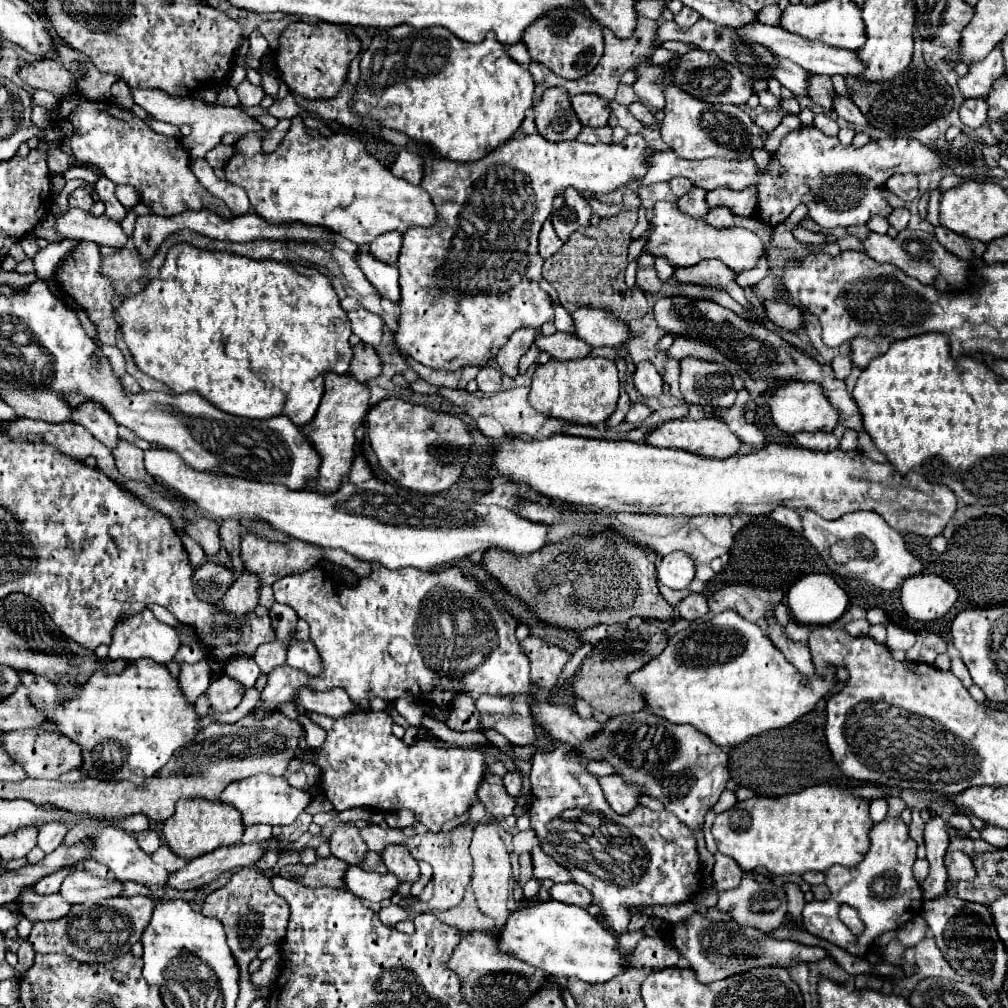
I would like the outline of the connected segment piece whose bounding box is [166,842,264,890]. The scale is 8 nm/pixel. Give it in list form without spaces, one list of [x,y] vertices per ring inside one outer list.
[[[262,842],[254,844],[234,844],[234,846],[222,846],[216,848],[210,854],[204,854],[200,858],[190,860],[182,870],[172,872],[168,876],[168,884],[174,890],[198,890],[204,884],[216,880],[222,872],[250,866],[262,856]]]

